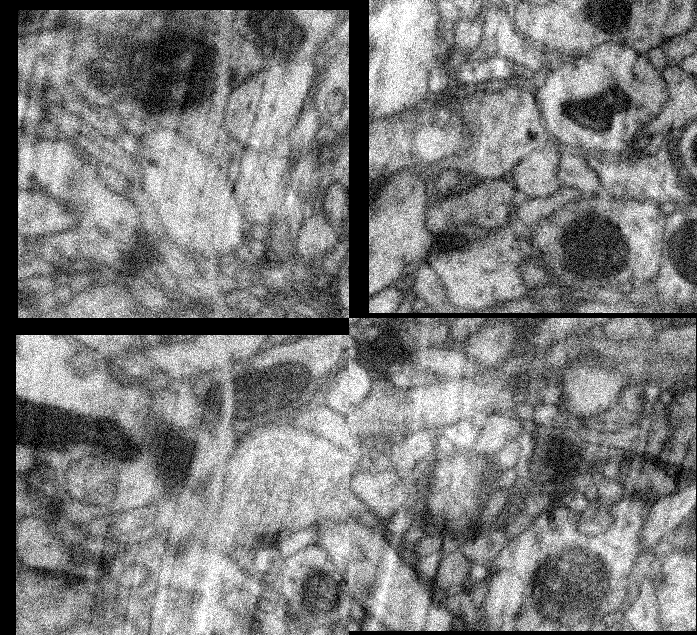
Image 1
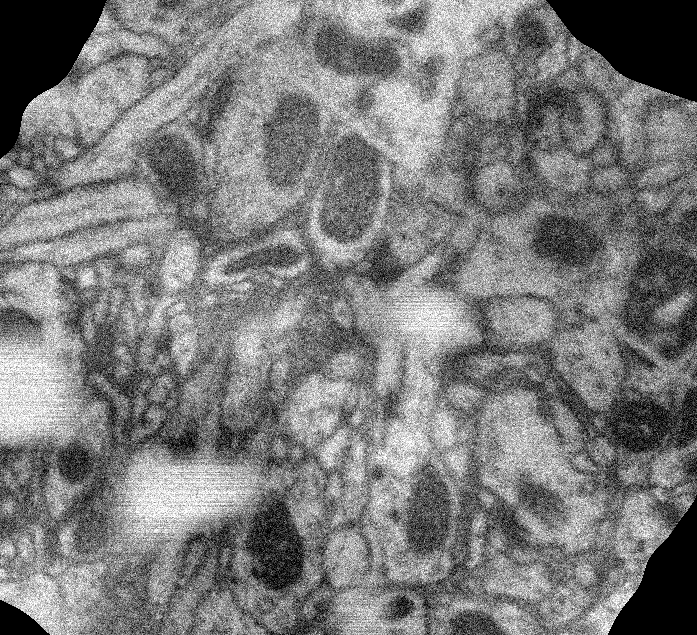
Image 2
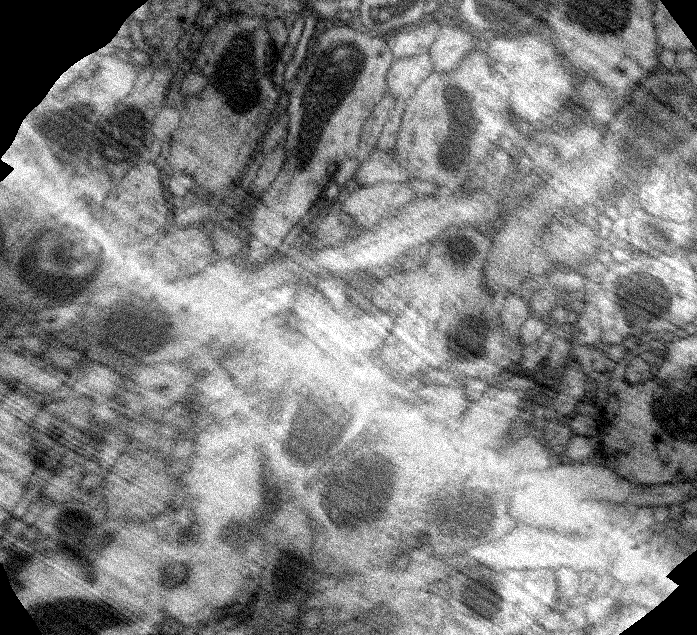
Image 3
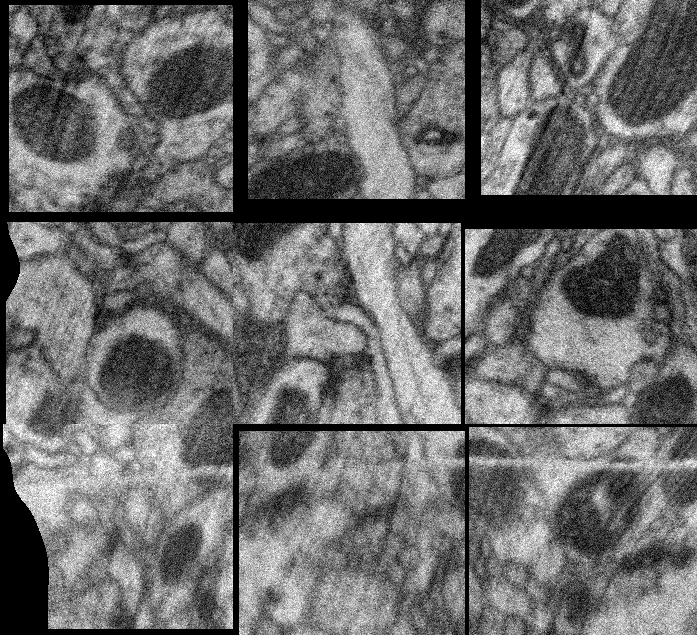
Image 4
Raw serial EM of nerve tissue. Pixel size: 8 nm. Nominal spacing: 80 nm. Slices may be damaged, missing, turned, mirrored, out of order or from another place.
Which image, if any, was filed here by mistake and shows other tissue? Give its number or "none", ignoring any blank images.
none

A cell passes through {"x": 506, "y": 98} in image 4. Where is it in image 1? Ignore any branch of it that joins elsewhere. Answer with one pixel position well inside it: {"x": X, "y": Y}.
{"x": 539, "y": 175}

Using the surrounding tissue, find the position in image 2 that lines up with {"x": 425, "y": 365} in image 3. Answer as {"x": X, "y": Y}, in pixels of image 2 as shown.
{"x": 242, "y": 297}

